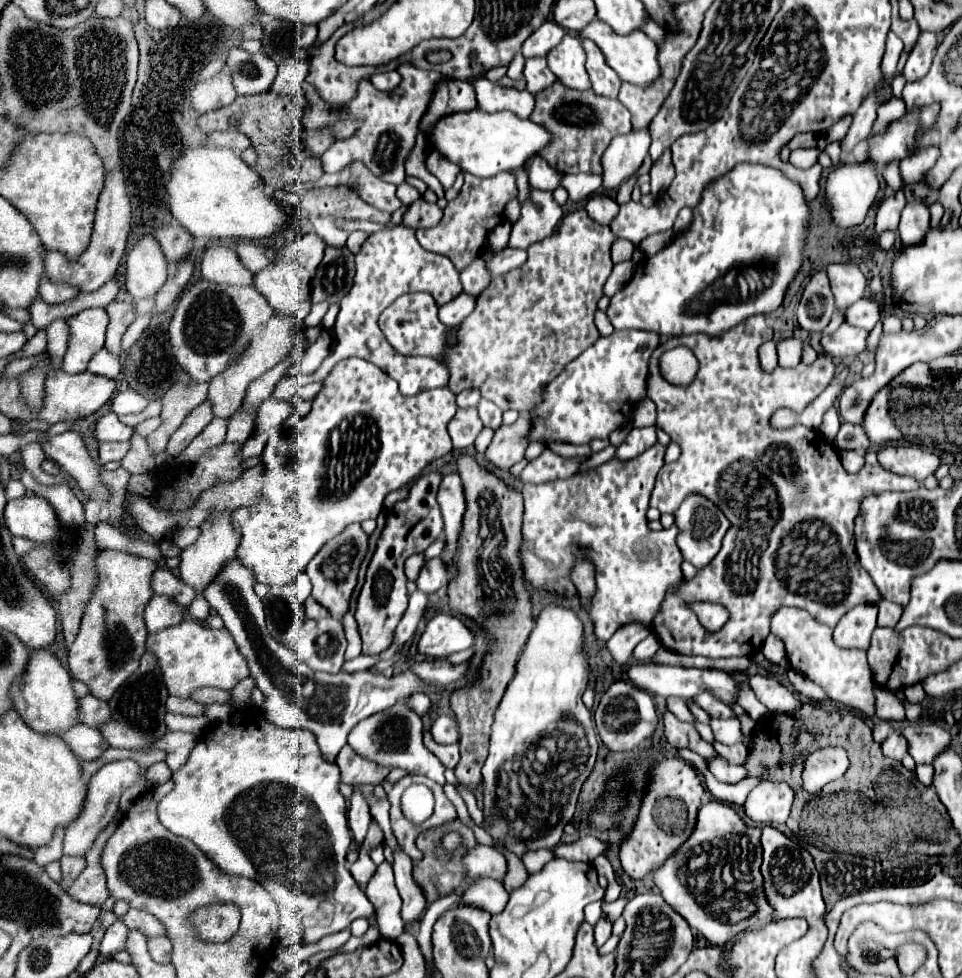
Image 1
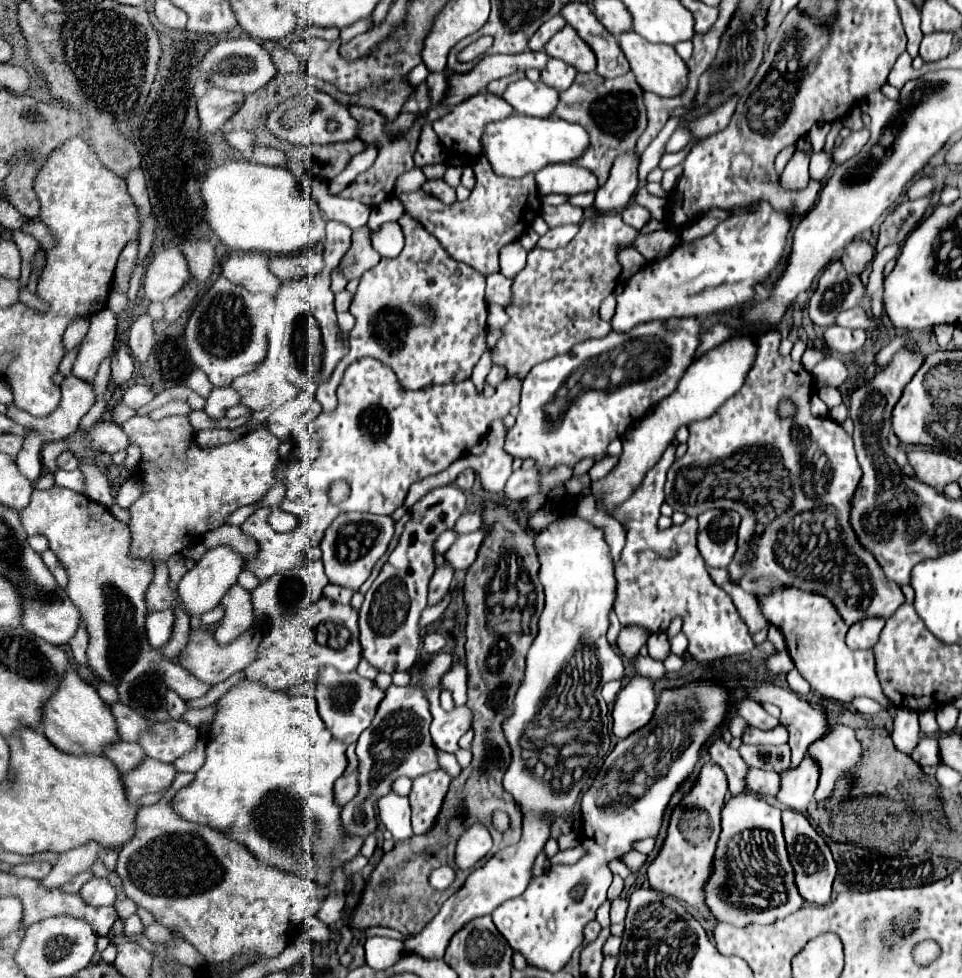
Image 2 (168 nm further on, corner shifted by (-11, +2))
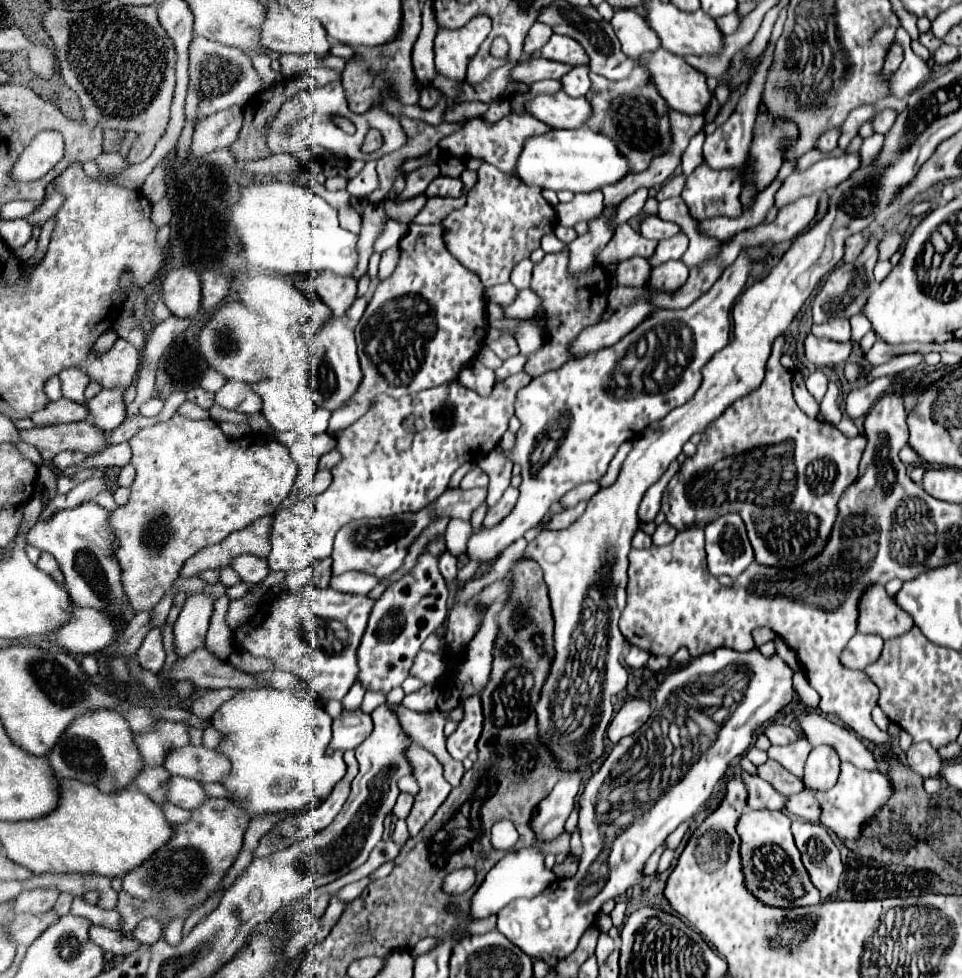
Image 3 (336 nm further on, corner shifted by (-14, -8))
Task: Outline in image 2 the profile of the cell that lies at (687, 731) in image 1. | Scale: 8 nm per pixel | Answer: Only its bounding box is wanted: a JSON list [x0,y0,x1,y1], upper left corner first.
[707,738,749,796]

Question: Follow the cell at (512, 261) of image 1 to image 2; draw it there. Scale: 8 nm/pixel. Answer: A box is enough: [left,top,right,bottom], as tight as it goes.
[539,226,579,250]

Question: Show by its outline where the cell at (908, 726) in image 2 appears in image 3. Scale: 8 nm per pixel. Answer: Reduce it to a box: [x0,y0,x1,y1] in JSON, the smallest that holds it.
[906,742,942,778]

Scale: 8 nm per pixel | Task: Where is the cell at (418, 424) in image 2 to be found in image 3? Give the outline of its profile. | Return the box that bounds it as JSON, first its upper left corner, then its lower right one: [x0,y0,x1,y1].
[270,372,532,572]

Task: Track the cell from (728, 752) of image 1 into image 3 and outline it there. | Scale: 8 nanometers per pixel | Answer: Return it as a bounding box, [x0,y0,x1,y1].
[756,758,804,794]

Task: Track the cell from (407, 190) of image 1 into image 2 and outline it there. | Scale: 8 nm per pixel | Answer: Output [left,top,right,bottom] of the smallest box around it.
[395,166,427,196]

